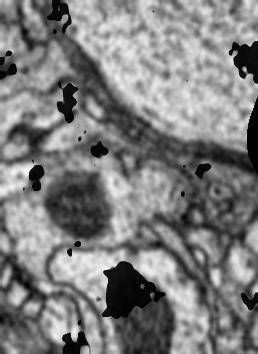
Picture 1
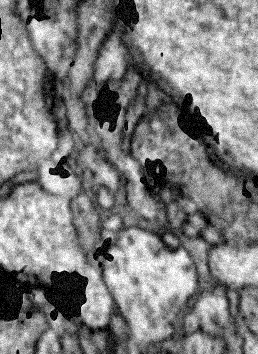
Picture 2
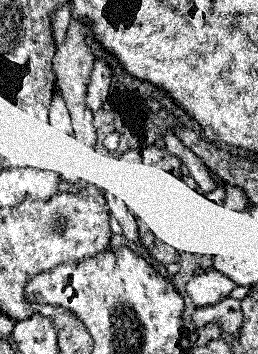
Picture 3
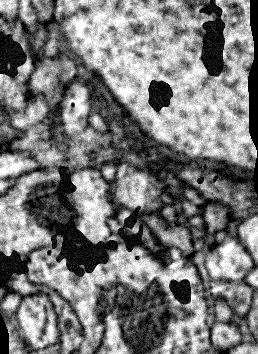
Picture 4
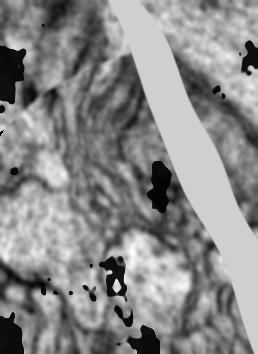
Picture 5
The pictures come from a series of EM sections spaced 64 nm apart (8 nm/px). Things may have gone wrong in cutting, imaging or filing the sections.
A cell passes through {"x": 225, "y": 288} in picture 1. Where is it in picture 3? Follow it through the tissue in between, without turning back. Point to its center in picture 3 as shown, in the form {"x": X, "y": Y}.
{"x": 228, "y": 311}

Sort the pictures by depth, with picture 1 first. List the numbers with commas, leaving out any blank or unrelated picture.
1, 4, 3, 5, 2

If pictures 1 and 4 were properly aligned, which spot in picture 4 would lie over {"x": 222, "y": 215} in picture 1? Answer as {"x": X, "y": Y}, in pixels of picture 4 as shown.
{"x": 198, "y": 214}

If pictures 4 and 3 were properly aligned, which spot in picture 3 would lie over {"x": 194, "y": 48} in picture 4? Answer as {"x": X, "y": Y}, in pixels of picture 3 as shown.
{"x": 217, "y": 18}

